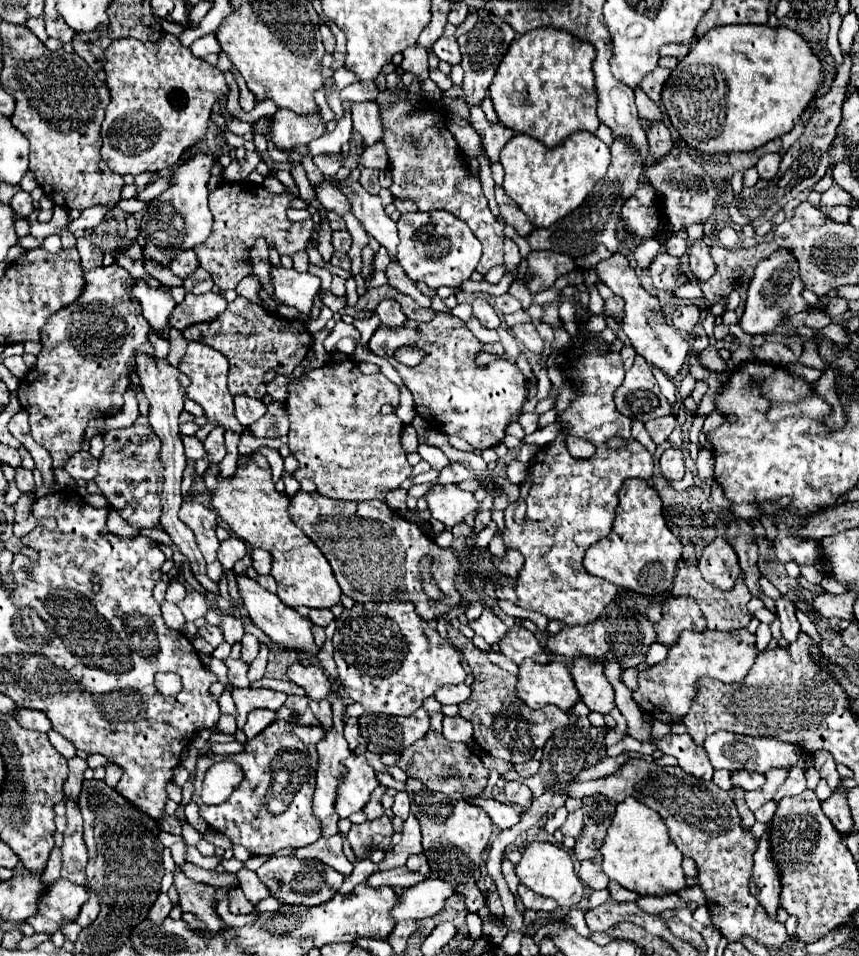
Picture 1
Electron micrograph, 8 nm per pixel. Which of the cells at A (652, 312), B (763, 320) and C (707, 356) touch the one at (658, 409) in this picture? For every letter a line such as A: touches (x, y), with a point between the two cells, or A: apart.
A: touches (644, 359)
B: apart
C: apart

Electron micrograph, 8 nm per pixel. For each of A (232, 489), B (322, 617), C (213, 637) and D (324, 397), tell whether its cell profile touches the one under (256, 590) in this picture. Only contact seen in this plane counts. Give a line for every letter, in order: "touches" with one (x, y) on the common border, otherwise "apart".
A: touches (284, 602)
B: touches (304, 616)
C: apart
D: apart

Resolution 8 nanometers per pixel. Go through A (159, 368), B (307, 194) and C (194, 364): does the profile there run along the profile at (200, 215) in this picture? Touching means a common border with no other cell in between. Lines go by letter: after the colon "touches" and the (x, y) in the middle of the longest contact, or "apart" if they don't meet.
A: apart
B: apart
C: apart

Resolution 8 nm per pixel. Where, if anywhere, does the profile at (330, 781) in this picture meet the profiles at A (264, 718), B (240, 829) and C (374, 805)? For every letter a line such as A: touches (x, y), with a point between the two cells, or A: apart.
A: apart
B: touches (314, 784)
C: apart

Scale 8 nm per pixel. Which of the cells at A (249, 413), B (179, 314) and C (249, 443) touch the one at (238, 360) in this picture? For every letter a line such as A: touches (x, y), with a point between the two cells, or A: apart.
A: touches (248, 396)
B: touches (207, 321)
C: apart

